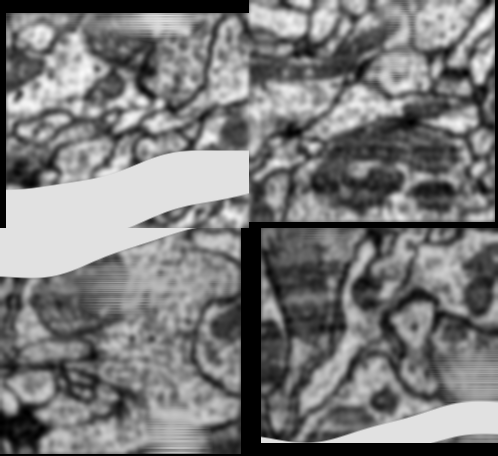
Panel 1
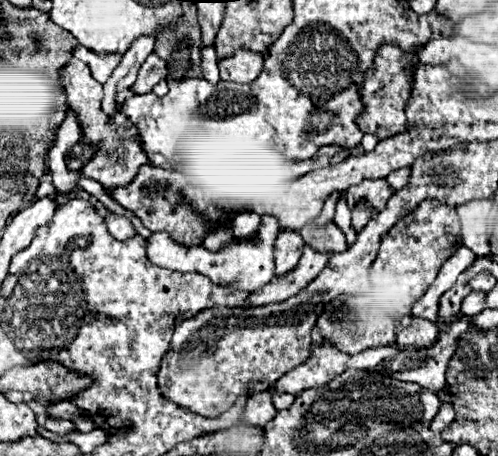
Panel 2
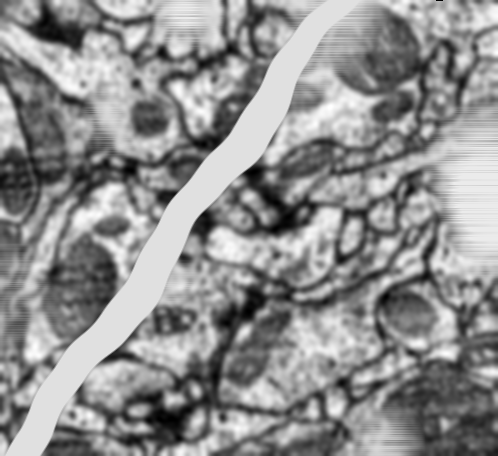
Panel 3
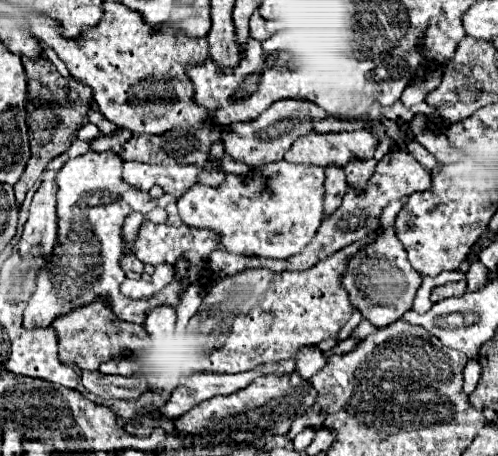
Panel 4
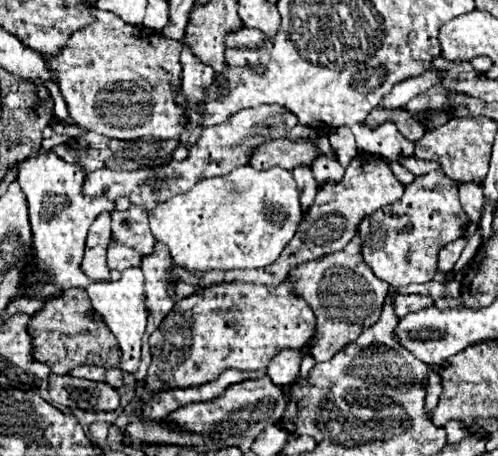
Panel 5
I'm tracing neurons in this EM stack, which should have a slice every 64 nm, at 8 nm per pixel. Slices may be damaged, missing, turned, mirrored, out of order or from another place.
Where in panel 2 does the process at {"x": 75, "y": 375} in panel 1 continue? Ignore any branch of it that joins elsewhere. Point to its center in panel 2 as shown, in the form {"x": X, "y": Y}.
{"x": 66, "y": 411}

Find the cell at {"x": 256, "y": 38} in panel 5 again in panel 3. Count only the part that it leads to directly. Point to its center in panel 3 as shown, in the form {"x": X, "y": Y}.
{"x": 245, "y": 47}

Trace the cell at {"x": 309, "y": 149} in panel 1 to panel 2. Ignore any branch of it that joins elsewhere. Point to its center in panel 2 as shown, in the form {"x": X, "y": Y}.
{"x": 282, "y": 401}

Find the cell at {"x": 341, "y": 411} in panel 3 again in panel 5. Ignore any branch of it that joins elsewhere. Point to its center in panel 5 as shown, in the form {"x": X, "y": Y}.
{"x": 287, "y": 364}

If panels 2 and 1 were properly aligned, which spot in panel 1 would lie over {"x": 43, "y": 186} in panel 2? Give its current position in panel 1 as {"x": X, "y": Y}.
{"x": 338, "y": 330}

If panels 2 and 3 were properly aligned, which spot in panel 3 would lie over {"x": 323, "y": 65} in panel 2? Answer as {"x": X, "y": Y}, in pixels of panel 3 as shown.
{"x": 378, "y": 56}

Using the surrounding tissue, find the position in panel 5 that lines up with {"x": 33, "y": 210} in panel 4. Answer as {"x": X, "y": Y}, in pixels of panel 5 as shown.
{"x": 2, "y": 215}

